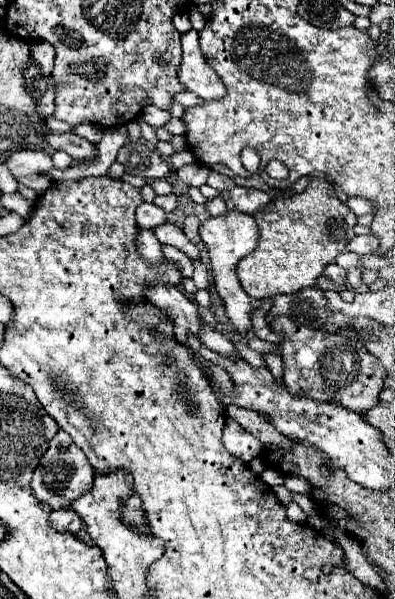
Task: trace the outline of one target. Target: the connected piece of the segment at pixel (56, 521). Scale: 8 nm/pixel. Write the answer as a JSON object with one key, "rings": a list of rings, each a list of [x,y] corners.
{"rings":[[[63,509],[63,511],[51,511],[49,523],[59,529],[59,531],[71,531],[77,533],[81,529],[81,517],[73,509]]]}

